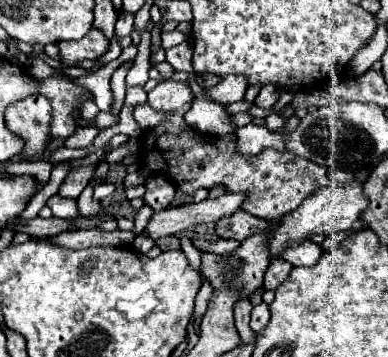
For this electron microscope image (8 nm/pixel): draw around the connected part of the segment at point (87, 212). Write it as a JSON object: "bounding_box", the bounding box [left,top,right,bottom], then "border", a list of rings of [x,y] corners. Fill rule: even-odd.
{"bounding_box":[76,176,107,218],"border":[[[107,176],[101,180],[94,180],[88,183],[88,186],[84,188],[82,194],[78,196],[76,204],[78,204],[78,214],[82,218],[100,218],[100,210],[102,210],[102,204],[98,200],[94,200],[93,190],[95,185],[103,182]]]}

